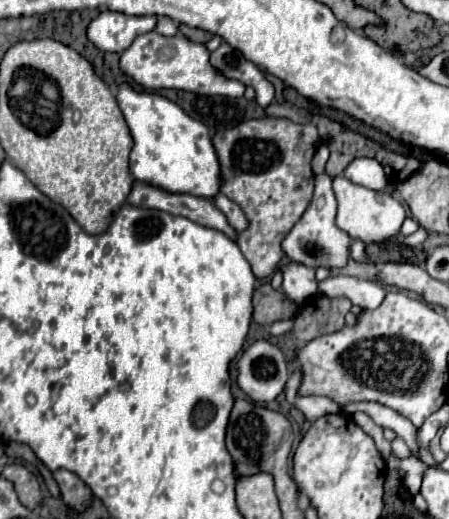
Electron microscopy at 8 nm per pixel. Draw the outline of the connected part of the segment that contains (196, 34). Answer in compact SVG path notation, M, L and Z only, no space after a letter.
M179 25L179 31L187 37L187 39L191 39L191 41L195 41L195 43L207 43L207 41L211 41L211 33L207 33L207 31L203 31L203 29L191 29L191 27L187 27L187 25Z

